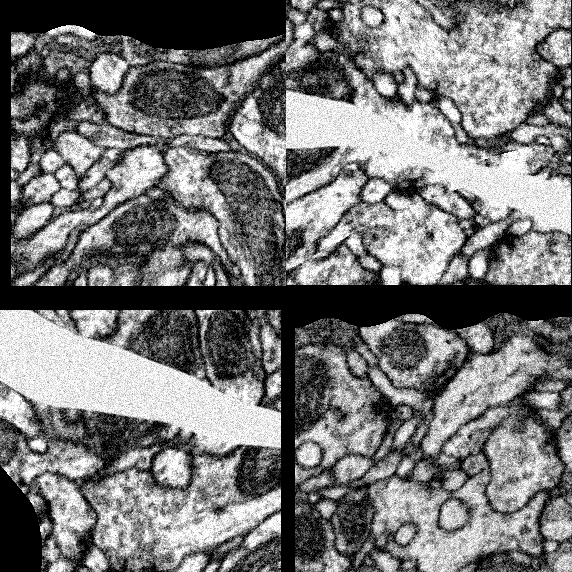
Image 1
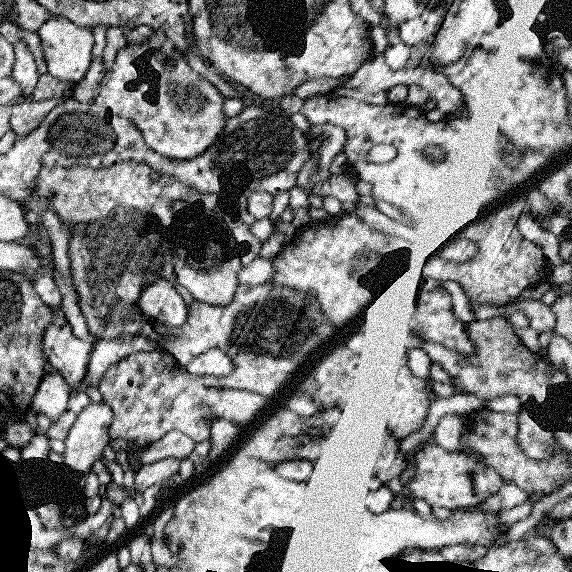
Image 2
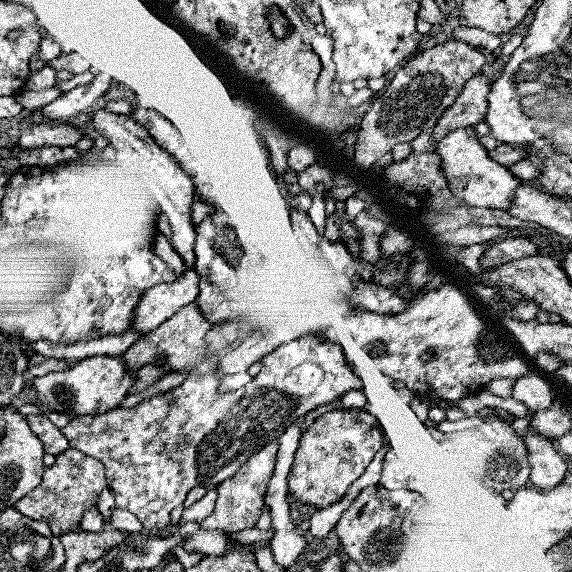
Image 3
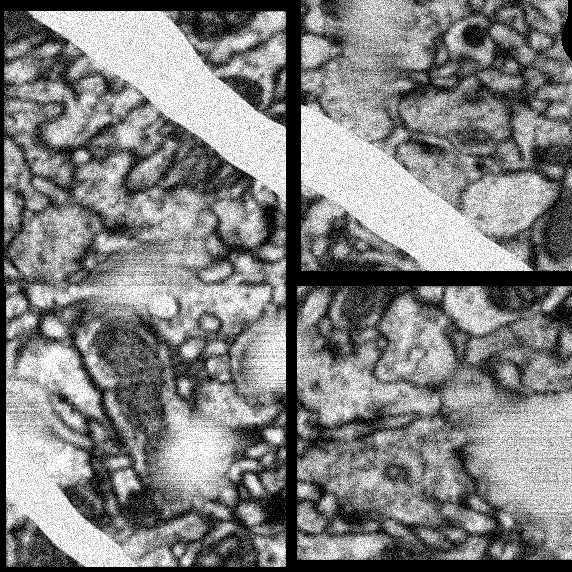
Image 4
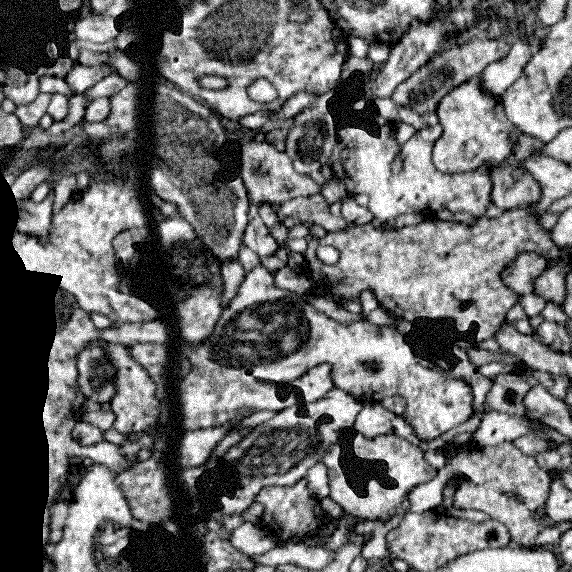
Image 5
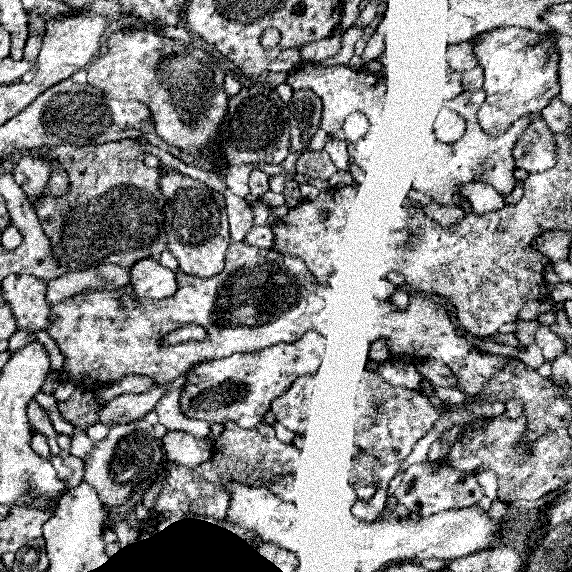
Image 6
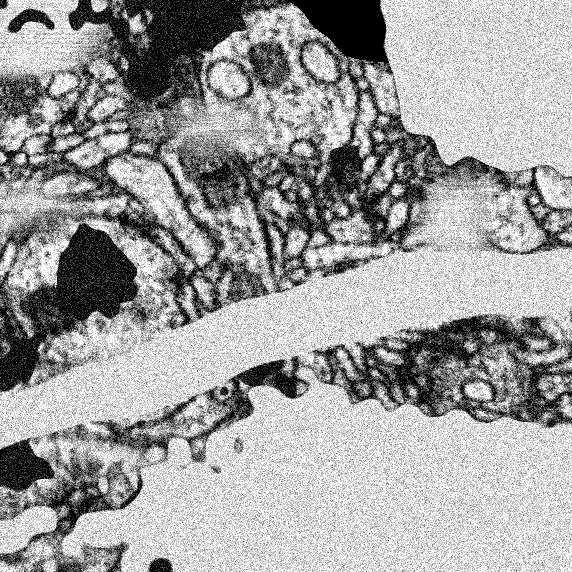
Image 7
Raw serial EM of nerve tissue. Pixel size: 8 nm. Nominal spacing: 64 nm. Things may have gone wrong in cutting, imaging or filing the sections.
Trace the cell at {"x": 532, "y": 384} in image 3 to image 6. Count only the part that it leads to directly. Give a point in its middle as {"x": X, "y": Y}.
{"x": 552, "y": 346}

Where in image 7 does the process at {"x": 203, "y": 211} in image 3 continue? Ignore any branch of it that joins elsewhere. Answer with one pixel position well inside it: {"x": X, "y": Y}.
{"x": 214, "y": 272}

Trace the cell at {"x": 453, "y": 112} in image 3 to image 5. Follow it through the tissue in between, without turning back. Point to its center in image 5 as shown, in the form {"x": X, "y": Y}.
{"x": 499, "y": 76}

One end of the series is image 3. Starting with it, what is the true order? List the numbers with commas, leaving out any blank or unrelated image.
3, 7, 4, 5, 1, 6, 2

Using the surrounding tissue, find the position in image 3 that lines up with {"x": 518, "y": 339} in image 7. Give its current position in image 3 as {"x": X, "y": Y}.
{"x": 466, "y": 218}

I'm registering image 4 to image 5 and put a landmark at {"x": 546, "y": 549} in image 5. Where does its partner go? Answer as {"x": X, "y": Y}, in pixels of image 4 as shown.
{"x": 532, "y": 175}

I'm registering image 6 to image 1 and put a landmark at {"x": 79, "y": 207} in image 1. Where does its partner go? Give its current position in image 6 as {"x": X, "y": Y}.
{"x": 13, "y": 84}

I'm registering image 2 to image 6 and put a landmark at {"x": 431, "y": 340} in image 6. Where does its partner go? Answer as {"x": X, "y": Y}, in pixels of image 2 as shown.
{"x": 430, "y": 323}

